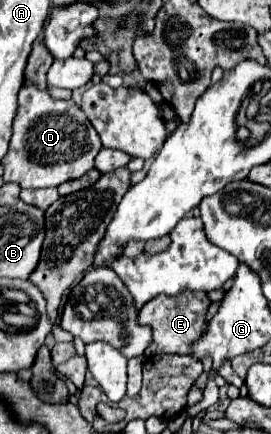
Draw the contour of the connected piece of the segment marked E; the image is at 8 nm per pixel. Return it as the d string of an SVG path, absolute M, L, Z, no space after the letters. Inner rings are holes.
M181 292L177 296L157 296L149 300L139 310L139 324L153 330L153 340L145 350L145 356L155 354L191 354L193 342L201 338L205 314L207 314L207 294L205 292Z

